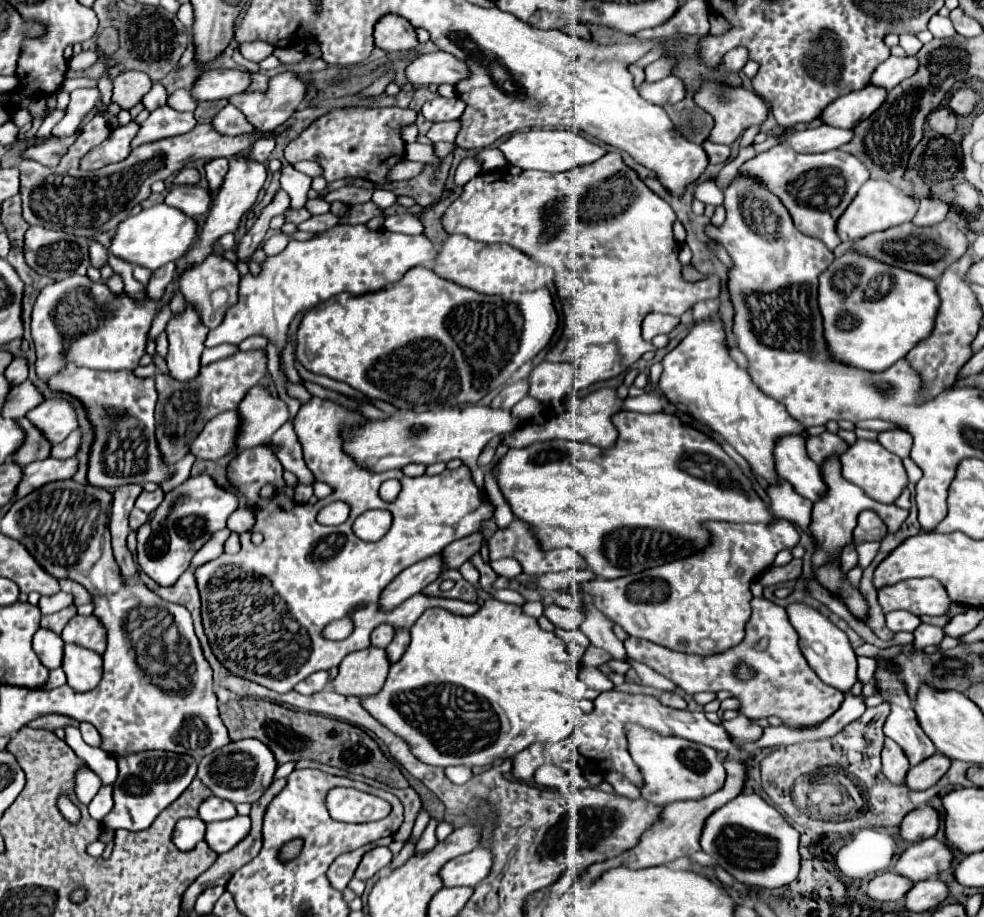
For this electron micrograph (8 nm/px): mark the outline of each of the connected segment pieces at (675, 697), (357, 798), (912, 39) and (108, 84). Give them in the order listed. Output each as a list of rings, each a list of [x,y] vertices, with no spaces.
[[[663,692],[661,698],[663,706],[671,706],[671,708],[687,708],[687,702],[679,696],[679,694],[673,694],[673,692]]]
[[[339,786],[327,792],[325,806],[333,820],[353,824],[381,820],[391,812],[391,804],[385,800],[355,788],[339,788]]]
[[[901,34],[899,36],[899,44],[903,46],[903,50],[907,52],[907,54],[917,54],[919,50],[921,50],[921,42],[917,40],[917,36],[913,36],[913,34]]]
[[[103,76],[103,78],[97,80],[97,87],[100,90],[101,100],[103,104],[109,104],[111,102],[112,97],[112,81],[107,76]]]

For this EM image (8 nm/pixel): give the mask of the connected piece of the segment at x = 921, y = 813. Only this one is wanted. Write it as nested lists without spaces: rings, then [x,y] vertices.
[[[927,804],[921,808],[911,810],[907,818],[903,818],[903,824],[899,828],[899,834],[909,842],[919,842],[923,838],[935,836],[939,830],[939,812]]]

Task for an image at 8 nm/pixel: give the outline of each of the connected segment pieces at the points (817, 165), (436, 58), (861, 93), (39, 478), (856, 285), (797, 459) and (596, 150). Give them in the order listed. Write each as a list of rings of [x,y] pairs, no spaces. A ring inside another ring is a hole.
[[[777,146],[767,152],[757,154],[739,168],[741,174],[751,174],[763,182],[771,192],[775,192],[793,216],[795,226],[803,234],[813,234],[823,240],[829,250],[841,244],[837,236],[837,220],[847,210],[857,190],[869,180],[865,166],[843,150],[825,154],[799,154],[789,146]]]
[[[433,52],[415,58],[407,66],[407,78],[413,86],[431,86],[431,84],[451,84],[469,78],[469,66],[463,60],[457,60],[447,52]]]
[[[865,86],[857,92],[837,98],[821,114],[821,120],[839,128],[855,128],[863,118],[869,118],[887,98],[887,90],[879,86]]]
[[[47,458],[43,462],[31,462],[23,470],[23,480],[19,482],[17,496],[23,498],[23,496],[31,494],[33,490],[37,490],[37,488],[41,488],[41,486],[45,486],[49,482],[73,478],[77,468],[79,468],[79,460],[77,458],[67,458],[67,460]]]
[[[855,248],[835,258],[819,276],[819,308],[831,354],[871,372],[887,370],[925,340],[933,332],[939,304],[933,280],[869,258]]]
[[[791,434],[775,442],[775,470],[781,478],[793,484],[793,488],[809,500],[817,500],[825,494],[825,484],[819,466],[807,456],[805,438]]]
[[[527,130],[511,134],[503,144],[499,144],[505,160],[511,166],[519,166],[521,170],[545,170],[545,172],[567,172],[573,166],[583,166],[599,160],[605,150],[585,138],[573,134],[571,130]]]

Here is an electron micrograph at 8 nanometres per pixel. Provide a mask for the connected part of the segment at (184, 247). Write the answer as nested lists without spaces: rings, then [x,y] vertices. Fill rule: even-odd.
[[[155,204],[153,208],[141,210],[137,216],[129,216],[125,222],[119,224],[119,230],[109,246],[109,252],[135,266],[157,270],[167,262],[175,262],[177,258],[181,258],[189,250],[195,236],[197,222],[191,216],[185,216],[181,210],[171,208],[167,204]]]

